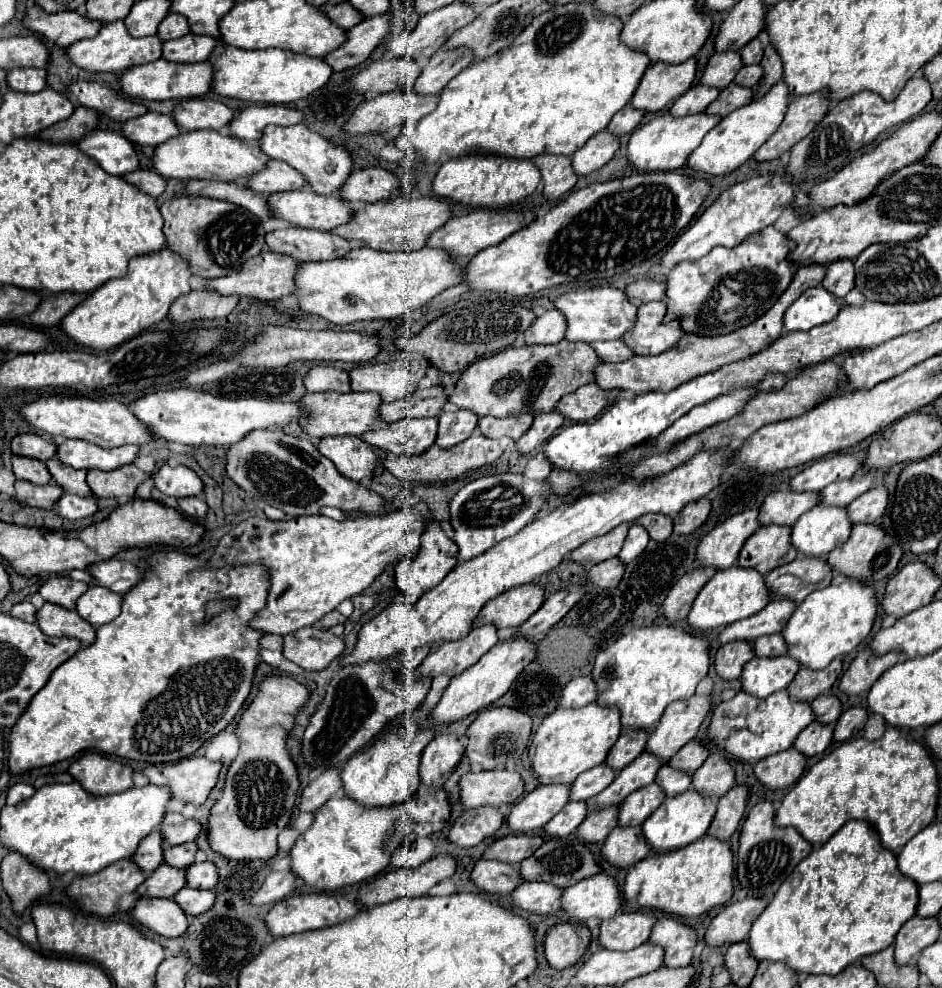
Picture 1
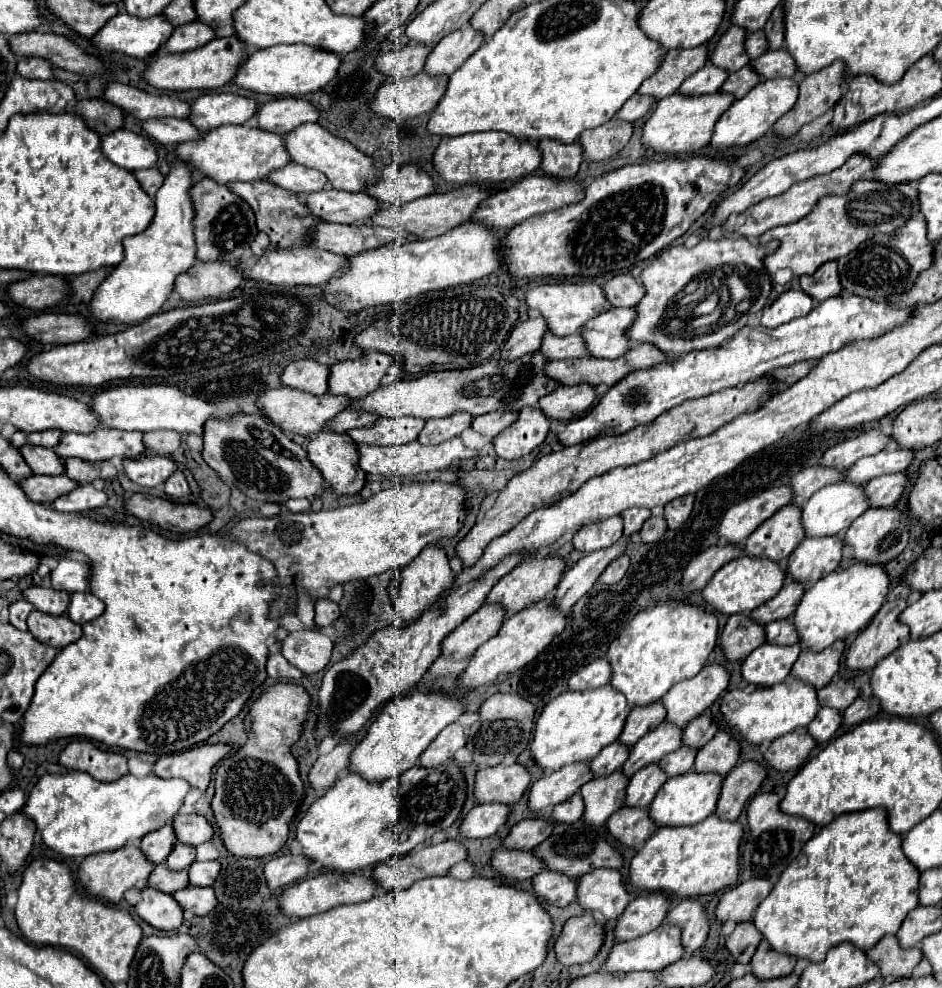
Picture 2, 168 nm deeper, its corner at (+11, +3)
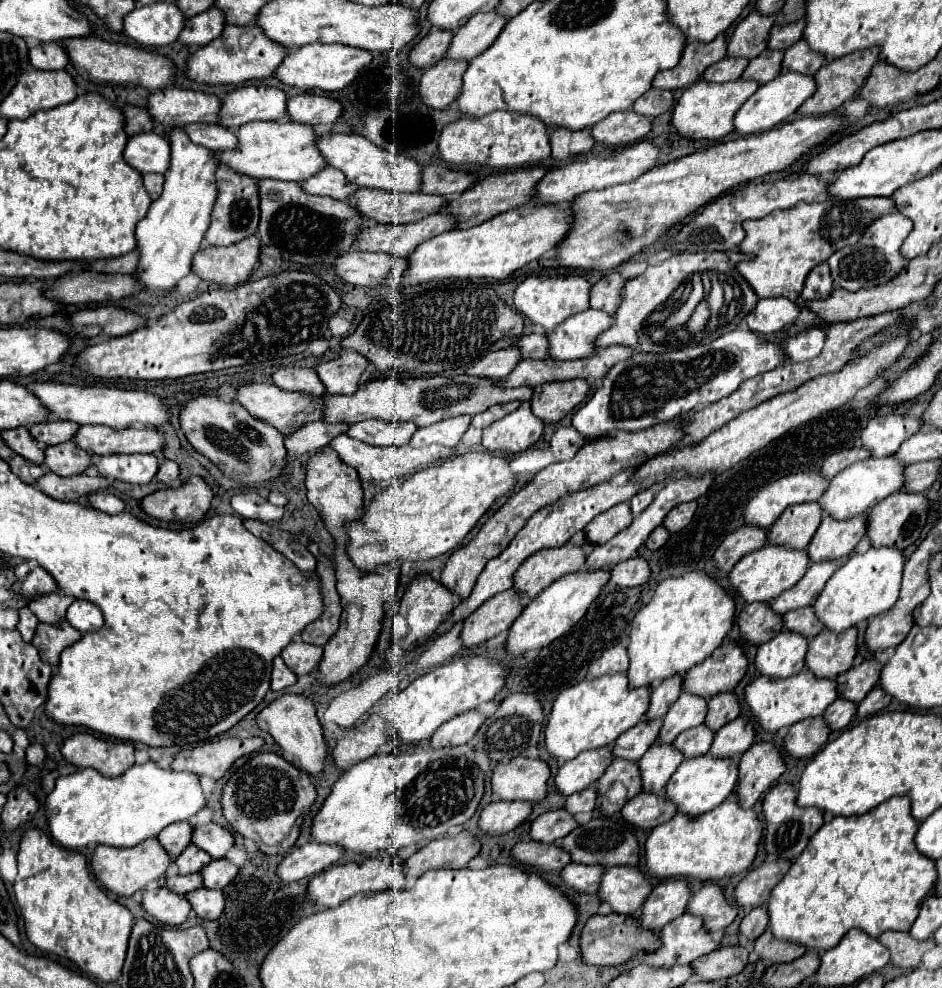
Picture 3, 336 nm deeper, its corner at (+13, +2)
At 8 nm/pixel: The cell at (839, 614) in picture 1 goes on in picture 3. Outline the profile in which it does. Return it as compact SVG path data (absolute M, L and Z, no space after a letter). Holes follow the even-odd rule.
M870 548L866 554L854 554L830 576L824 590L812 604L816 618L824 624L824 630L840 634L850 626L856 626L858 622L892 608L898 600L902 568L904 554L896 548Z

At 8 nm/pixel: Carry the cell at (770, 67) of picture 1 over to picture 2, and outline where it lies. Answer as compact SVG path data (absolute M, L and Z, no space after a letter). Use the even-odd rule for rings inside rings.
M780 3L772 11L772 17L768 19L764 31L766 31L766 37L768 37L770 49L782 47L782 41L784 41L784 3Z

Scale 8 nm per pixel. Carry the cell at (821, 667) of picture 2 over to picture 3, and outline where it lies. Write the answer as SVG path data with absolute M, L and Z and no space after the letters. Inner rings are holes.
M848 628L840 634L820 632L806 652L806 668L814 672L816 678L834 680L838 674L852 666L856 656L856 628Z

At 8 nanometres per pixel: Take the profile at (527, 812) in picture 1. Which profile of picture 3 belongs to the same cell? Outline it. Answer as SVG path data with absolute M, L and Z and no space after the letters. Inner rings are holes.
M610 748L582 752L574 760L568 760L558 768L554 786L562 796L570 796L574 792L586 790L604 774L604 770L610 766L612 760L614 756Z

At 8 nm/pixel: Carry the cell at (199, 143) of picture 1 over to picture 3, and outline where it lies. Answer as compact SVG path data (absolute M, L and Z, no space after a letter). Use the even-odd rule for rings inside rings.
M290 120L248 122L238 128L238 146L232 150L218 150L214 152L214 158L220 164L228 164L228 168L232 168L234 172L252 176L256 180L276 178L302 182L326 166L326 162L314 146L314 138L316 132L308 124L294 124Z

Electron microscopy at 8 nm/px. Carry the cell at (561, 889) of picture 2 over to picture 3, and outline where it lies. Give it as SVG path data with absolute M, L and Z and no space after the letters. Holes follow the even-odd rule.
M568 864L560 870L560 880L566 888L584 894L596 894L600 876L604 868L600 866L584 866L584 864Z

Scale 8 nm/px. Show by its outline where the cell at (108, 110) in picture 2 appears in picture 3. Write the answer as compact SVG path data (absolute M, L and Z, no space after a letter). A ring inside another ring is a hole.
M124 106L122 114L124 114L124 130L126 130L128 136L152 130L152 118L150 118L150 114L148 114L146 108Z

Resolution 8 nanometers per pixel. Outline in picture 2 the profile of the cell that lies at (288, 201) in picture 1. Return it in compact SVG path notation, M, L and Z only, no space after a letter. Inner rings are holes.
M338 189L306 195L306 205L310 207L312 215L330 223L364 223L380 209L380 201L368 193L350 193Z

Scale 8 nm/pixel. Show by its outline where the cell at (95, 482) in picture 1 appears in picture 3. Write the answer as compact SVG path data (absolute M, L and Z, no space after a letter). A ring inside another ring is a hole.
M64 442L60 446L46 448L44 464L54 474L60 474L66 478L66 476L84 474L84 470L92 466L92 456L88 452L82 452L80 448L76 448L74 442Z

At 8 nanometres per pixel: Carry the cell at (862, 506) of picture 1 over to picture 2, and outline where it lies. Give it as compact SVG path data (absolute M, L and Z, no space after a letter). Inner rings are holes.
M888 473L872 479L866 485L866 493L870 497L872 507L892 507L908 487L908 473Z

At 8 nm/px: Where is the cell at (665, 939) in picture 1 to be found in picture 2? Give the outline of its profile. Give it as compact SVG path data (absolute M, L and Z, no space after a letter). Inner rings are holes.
M682 899L674 905L668 913L668 923L682 927L682 943L690 953L704 945L710 931L710 919L698 899Z

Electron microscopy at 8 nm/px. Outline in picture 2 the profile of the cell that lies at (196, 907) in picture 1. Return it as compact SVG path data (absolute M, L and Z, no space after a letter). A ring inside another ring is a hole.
M186 887L182 891L176 891L174 899L182 909L188 909L196 915L208 915L218 903L212 887Z

